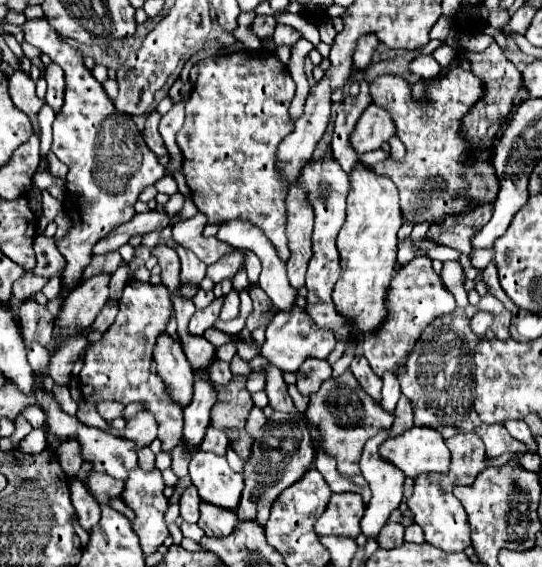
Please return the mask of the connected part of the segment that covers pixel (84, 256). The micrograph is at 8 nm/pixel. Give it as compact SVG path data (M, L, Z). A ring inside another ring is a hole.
M45 16L27 20L21 30L25 42L37 46L65 72L65 104L53 122L51 152L69 166L65 186L69 194L63 202L63 210L71 218L73 226L67 236L57 242L57 248L67 260L63 272L65 284L69 288L75 288L79 284L81 270L93 258L93 244L101 240L109 230L129 222L135 216L133 206L139 192L161 180L165 176L165 168L161 166L159 158L147 148L133 118L117 112L103 86L83 64L81 52L71 48L71 44L67 44L65 38L51 28Z

